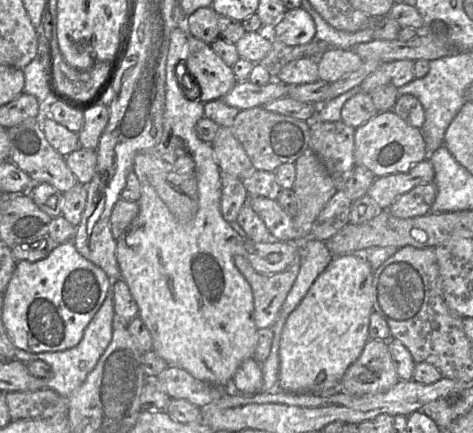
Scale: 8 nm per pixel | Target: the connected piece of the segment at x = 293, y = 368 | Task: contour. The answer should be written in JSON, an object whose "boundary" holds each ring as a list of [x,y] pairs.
{"boundary":[[[362,254],[339,255],[313,282],[282,329],[278,390],[329,395],[339,388],[346,370],[370,339],[373,271]]]}

